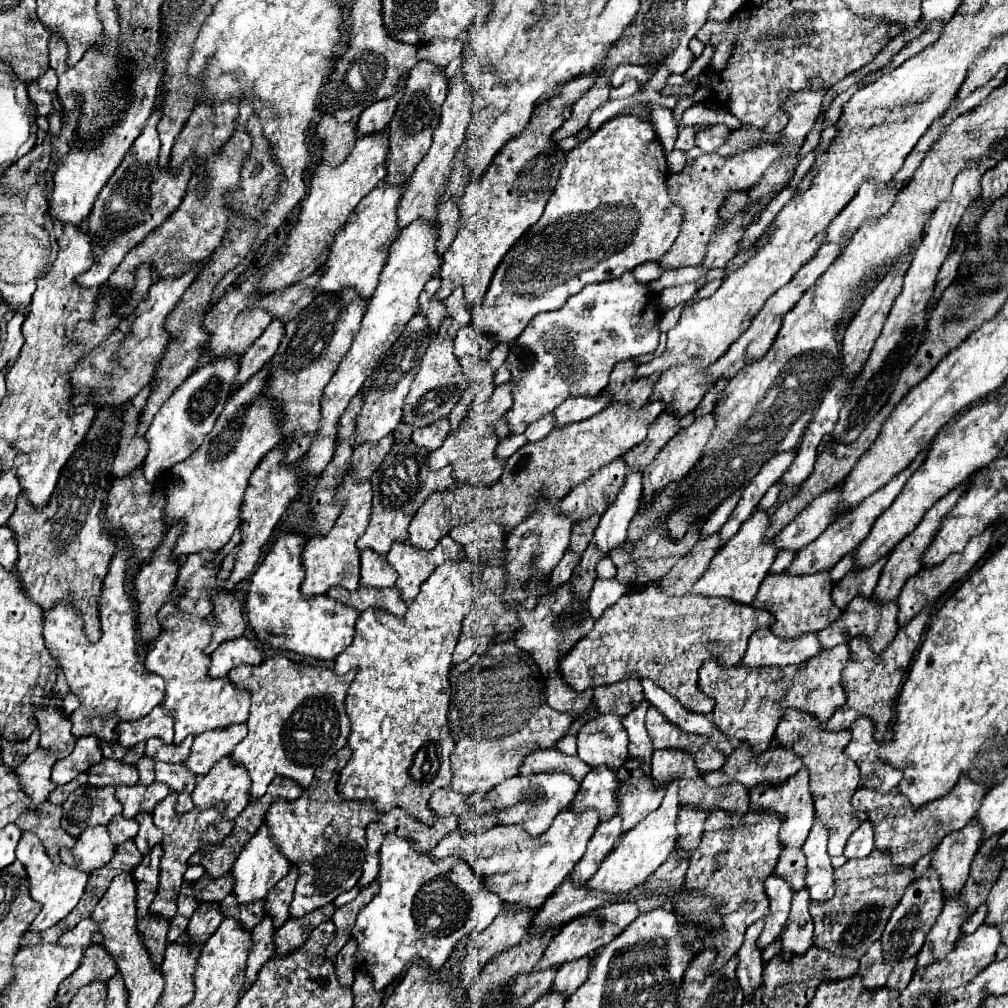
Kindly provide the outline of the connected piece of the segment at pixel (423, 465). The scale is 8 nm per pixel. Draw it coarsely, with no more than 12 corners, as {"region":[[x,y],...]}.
{"region":[[395,443],[371,477],[357,549],[387,555],[421,503],[453,485],[427,453]]}

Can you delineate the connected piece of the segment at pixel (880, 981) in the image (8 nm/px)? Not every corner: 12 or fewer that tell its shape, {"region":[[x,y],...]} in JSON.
{"region":[[879,943],[859,961],[865,989],[883,987],[891,967],[883,963]]}

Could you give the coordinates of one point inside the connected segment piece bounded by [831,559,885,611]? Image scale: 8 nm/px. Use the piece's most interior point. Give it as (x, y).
(862, 583)

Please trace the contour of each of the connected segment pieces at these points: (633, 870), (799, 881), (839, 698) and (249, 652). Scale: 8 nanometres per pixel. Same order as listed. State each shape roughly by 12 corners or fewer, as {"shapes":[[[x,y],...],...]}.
{"shapes":[[[679,783],[623,835],[587,889],[623,901],[677,841]],[[783,849],[775,875],[789,881],[793,891],[803,889],[803,851]],[[849,647],[799,667],[699,669],[713,723],[753,755],[781,709],[827,723]],[[253,637],[221,643],[207,677],[225,677],[239,663],[259,665],[263,649]]]}

